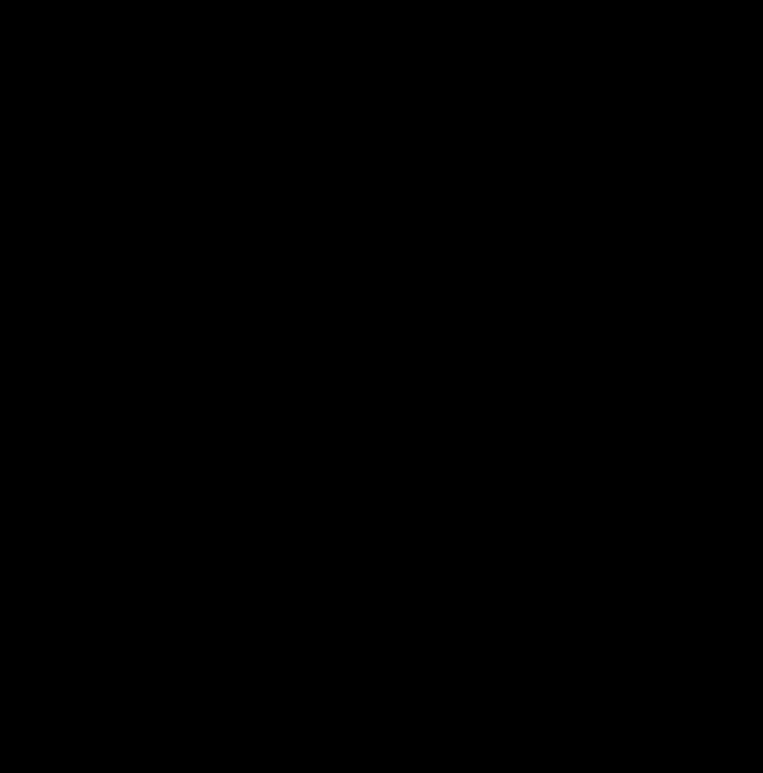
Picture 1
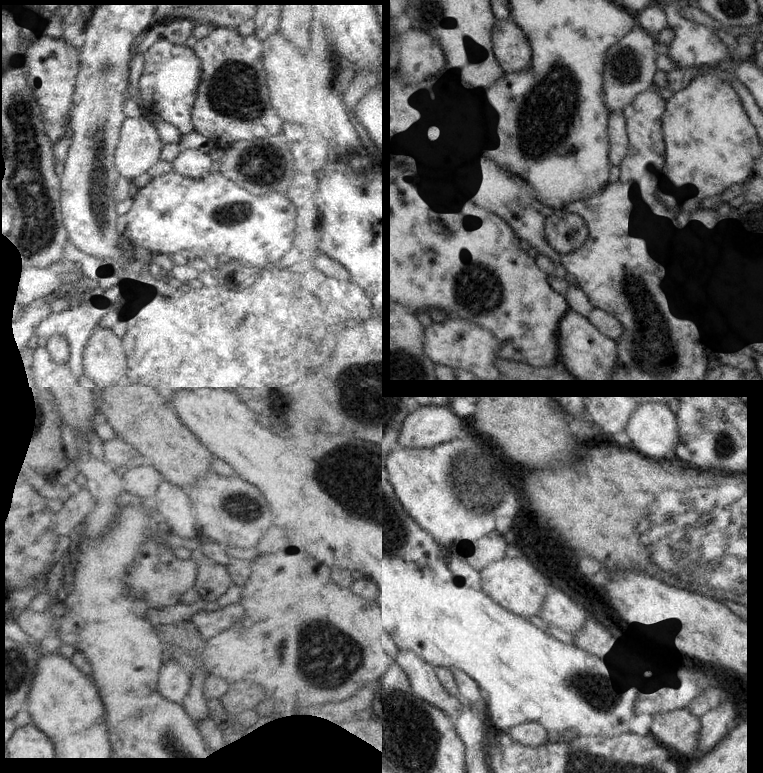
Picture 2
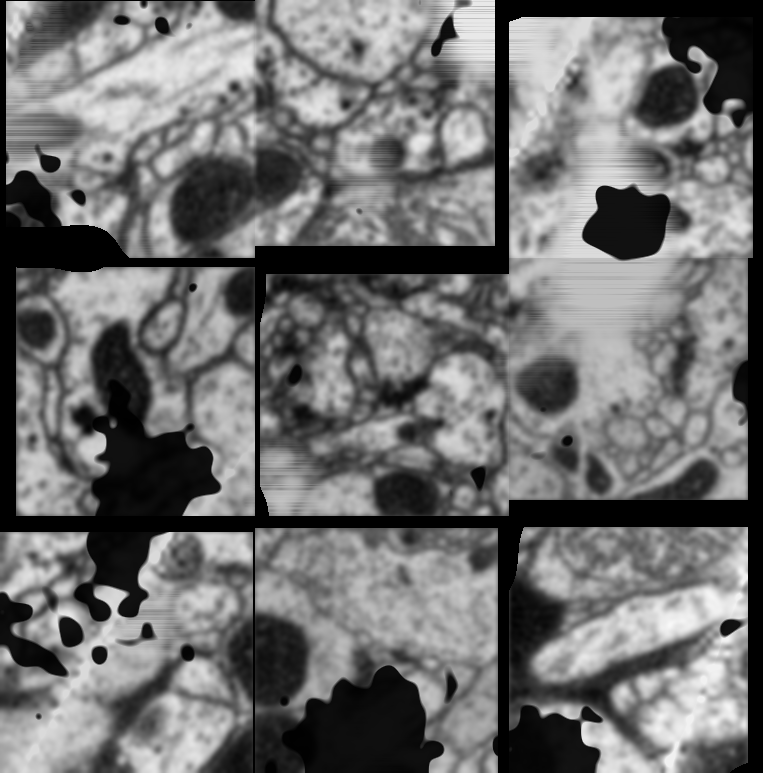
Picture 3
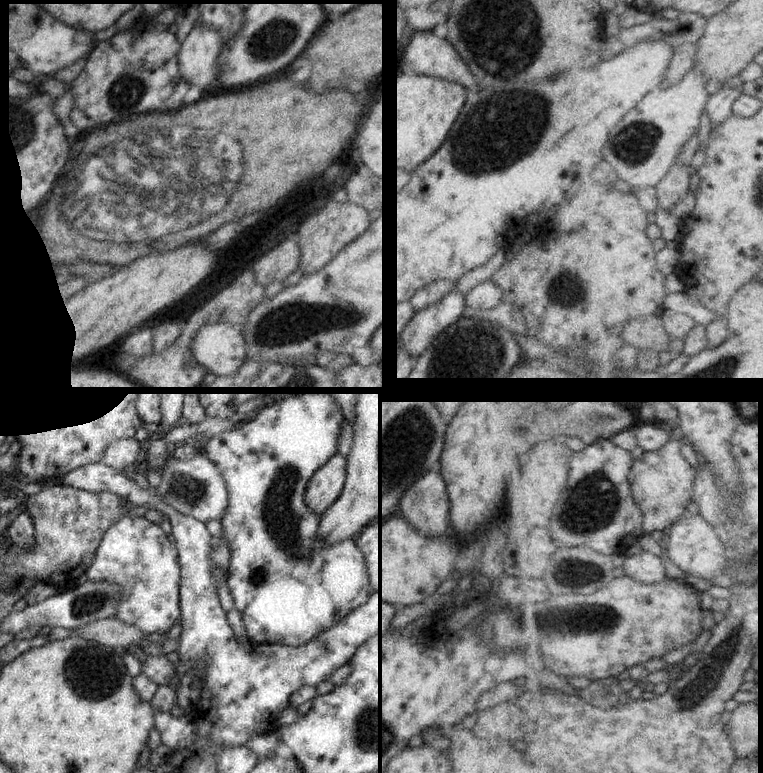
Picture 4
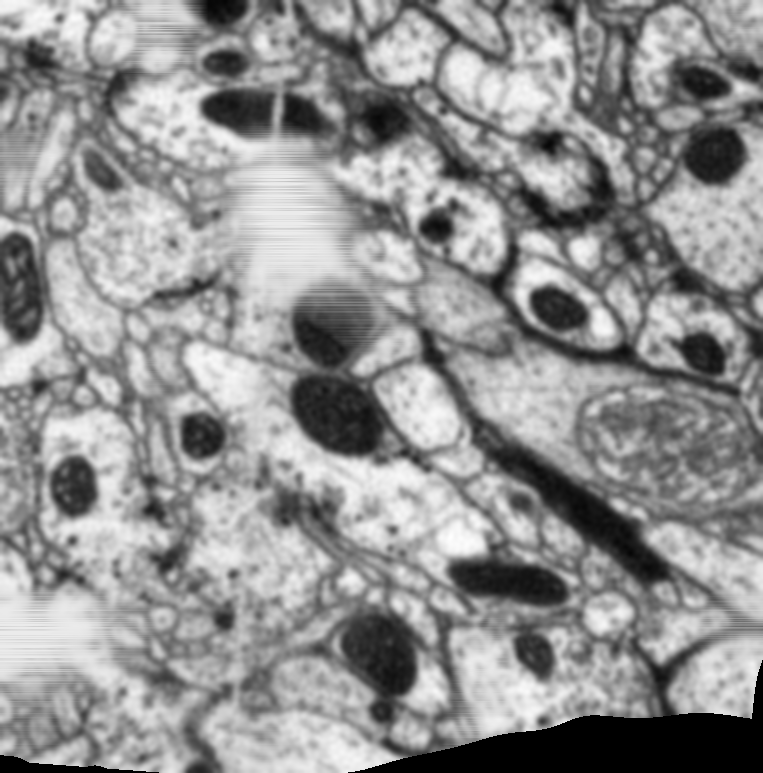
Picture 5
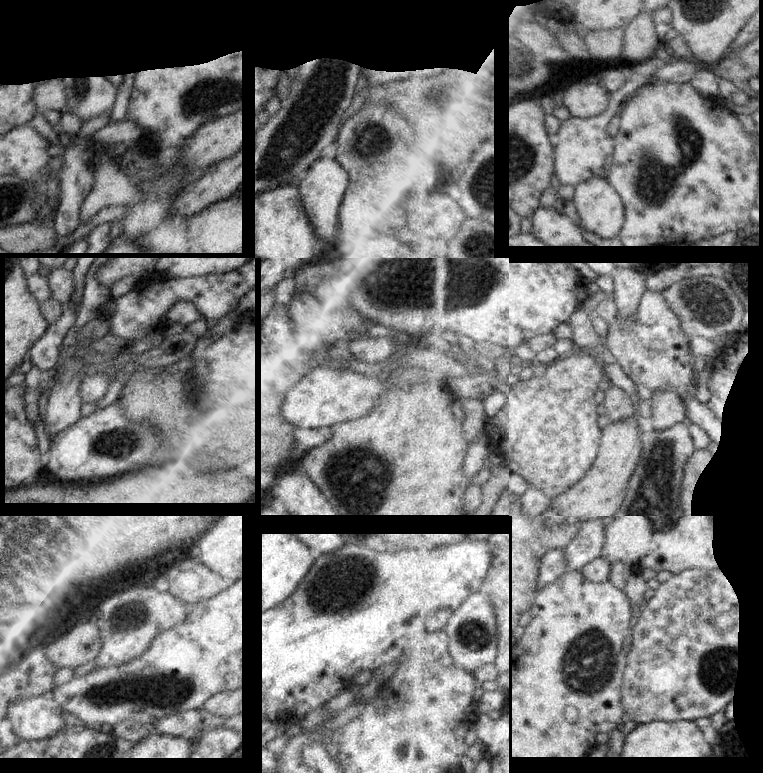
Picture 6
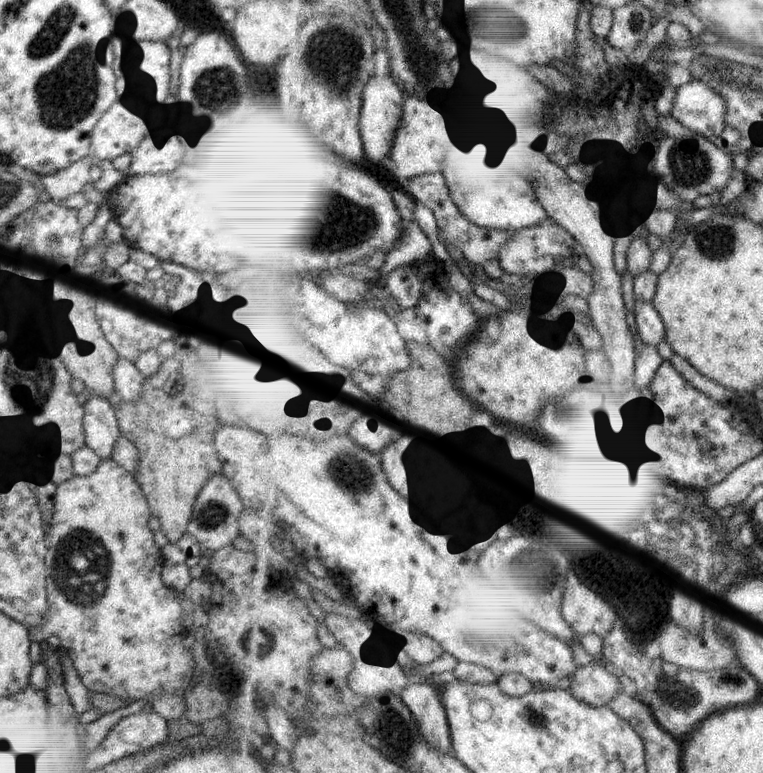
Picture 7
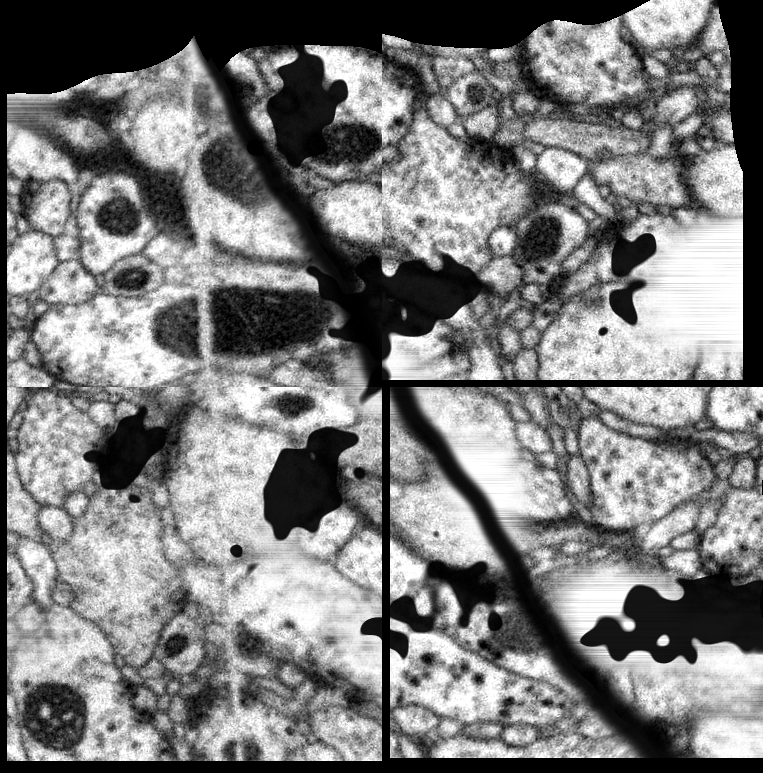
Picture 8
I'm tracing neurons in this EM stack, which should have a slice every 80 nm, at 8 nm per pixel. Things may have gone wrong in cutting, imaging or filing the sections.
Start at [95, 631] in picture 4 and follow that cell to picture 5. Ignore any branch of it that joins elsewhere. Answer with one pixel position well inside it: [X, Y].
[682, 117]

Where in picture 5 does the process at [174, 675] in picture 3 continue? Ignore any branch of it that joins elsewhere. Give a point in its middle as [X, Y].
[399, 343]

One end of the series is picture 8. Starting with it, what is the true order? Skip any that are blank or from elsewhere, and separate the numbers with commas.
8, 7, 6, 5, 4, 3, 2

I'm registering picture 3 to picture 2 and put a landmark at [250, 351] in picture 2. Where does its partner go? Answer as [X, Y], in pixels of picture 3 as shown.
[388, 608]

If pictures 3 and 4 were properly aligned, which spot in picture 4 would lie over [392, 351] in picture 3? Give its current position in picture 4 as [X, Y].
[60, 530]

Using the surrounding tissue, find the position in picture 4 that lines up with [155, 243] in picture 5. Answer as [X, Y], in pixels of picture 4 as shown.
[656, 751]

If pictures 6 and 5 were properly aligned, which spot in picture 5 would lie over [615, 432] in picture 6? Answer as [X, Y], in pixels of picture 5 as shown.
[63, 234]

